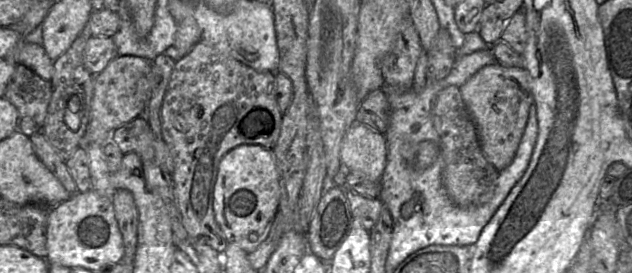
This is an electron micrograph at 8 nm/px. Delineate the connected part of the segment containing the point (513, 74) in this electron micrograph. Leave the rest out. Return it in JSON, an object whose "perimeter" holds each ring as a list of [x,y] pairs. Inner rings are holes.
{"perimeter":[[[493,63],[482,67],[460,87],[462,99],[477,129],[481,150],[489,163],[501,171],[514,159],[534,103],[529,75],[521,67]]]}

